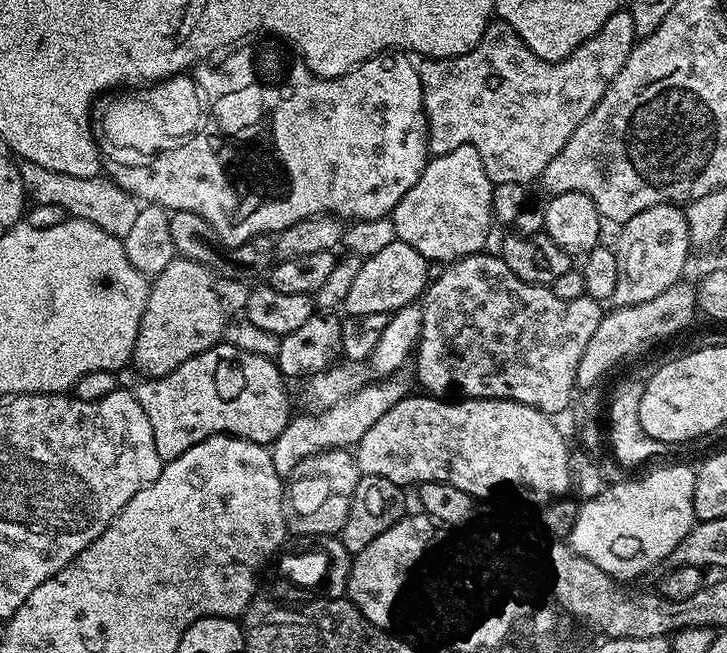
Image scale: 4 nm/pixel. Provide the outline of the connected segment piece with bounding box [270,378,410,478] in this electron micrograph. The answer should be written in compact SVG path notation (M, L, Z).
M380 378L377 384L365 383L363 386L355 389L353 395L347 397L337 404L327 405L317 416L296 416L293 415L288 421L286 430L278 434L276 441L270 445L272 453L272 469L280 475L281 478L291 477L294 466L306 458L310 458L319 452L329 452L331 448L351 449L394 406L403 396L409 395L410 388L404 380L400 378Z

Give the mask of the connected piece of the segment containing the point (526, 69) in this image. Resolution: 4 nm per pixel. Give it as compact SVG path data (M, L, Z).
M618 10L613 16L606 18L606 22L602 26L602 30L598 30L598 34L594 34L585 44L575 48L565 60L543 60L534 55L524 45L522 38L511 26L499 18L493 19L489 23L487 30L482 34L478 46L474 46L474 50L470 50L466 54L447 56L441 60L424 58L419 61L418 71L420 74L420 85L422 86L422 98L424 99L424 113L428 119L429 153L432 156L450 154L450 150L458 150L458 146L469 144L470 146L474 146L474 150L478 150L478 158L482 158L482 166L486 166L486 174L491 178L493 185L501 184L502 182L518 182L519 184L528 186L531 185L531 180L539 181L543 177L549 162L560 153L562 146L566 146L566 142L570 142L574 130L578 130L578 126L582 126L584 119L596 109L598 102L602 98L602 94L606 94L608 82L614 79L624 69L626 58L630 58L632 49L636 47L637 43L638 37L634 30L634 18L631 11Z

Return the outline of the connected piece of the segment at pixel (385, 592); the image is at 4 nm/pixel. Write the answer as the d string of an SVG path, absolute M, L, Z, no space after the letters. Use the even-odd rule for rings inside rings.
M427 514L412 515L405 515L404 519L390 526L386 534L378 534L378 538L374 538L366 550L355 553L347 595L371 624L388 626L392 600L400 596L400 588L404 588L404 576L408 576L408 572L404 572L404 564L416 564L416 560L420 560L420 552L428 552L428 544L432 544L432 517Z

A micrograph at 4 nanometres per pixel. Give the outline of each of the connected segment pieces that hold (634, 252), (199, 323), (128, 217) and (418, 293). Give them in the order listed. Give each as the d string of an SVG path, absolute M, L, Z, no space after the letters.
M659 204L634 214L619 229L620 244L615 245L618 258L618 282L614 286L611 303L617 308L638 306L658 298L670 286L681 283L684 267L688 264L688 251L694 248L688 229L688 217L683 207Z
M172 259L170 266L151 281L131 363L136 364L144 378L165 376L178 370L182 362L225 339L230 321L244 311L248 290L244 280L220 276L213 268L193 260Z
M20 160L18 164L22 186L27 199L36 204L49 204L52 208L61 208L61 213L69 217L94 222L106 234L123 237L130 234L134 221L138 219L141 205L137 197L119 188L107 175L91 176L90 178L74 178L70 174L58 174L46 170L46 166L38 166L38 162Z
M396 240L390 246L385 246L379 254L367 257L361 263L358 275L350 285L350 294L346 294L343 311L348 316L365 316L366 314L382 314L396 312L399 308L419 301L427 289L427 266L429 261L424 259L414 246L406 246Z

